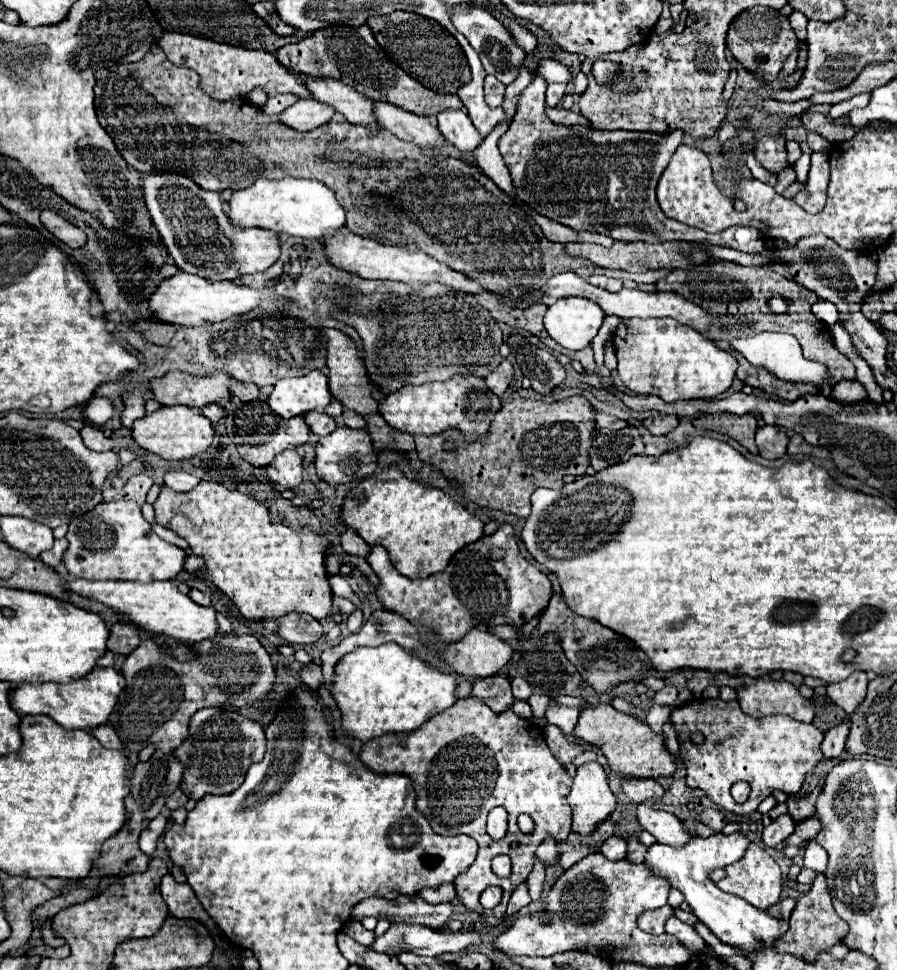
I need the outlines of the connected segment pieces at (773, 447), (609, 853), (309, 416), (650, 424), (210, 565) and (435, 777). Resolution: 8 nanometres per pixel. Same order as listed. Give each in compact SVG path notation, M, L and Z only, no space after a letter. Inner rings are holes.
M762 425L756 431L756 445L758 445L758 453L764 459L778 459L778 457L782 457L786 453L788 435L780 427Z
M610 837L602 843L600 847L600 853L604 857L608 857L610 861L618 861L618 859L624 859L626 857L626 841L622 837Z
M308 411L304 415L304 419L306 419L306 423L308 423L308 427L314 435L328 435L338 427L334 417L330 417L326 413L320 413L320 411Z
M654 415L644 419L644 427L652 433L652 435L666 435L668 431L672 431L678 425L678 417L676 415Z
M200 481L196 489L188 493L178 493L162 487L158 499L154 501L156 523L172 529L176 535L188 541L192 555L204 559L204 569L196 573L196 577L220 589L240 611L242 617L262 621L274 619L290 611L310 613L314 619L324 621L332 615L332 589L328 583L328 573L324 565L328 539L324 531L312 531L310 527L292 529L284 523L276 523L270 519L270 511L260 505L256 499L230 491L214 481Z
M464 697L458 699L450 709L438 713L436 717L428 719L420 729L410 731L410 733L386 733L382 737L370 739L368 743L362 745L360 749L360 761L370 767L372 771L378 773L404 773L412 779L414 791L418 795L416 807L420 813L426 815L426 819L430 821L432 829L440 835L456 835L456 833L466 833L470 837L476 839L476 843L480 845L480 855L476 857L476 861L472 863L472 867L468 869L468 873L462 873L460 877L456 877L454 887L458 893L458 899L470 909L470 911L478 911L484 917L504 917L506 913L506 905L510 899L512 889L526 881L528 873L532 871L534 865L534 851L536 847L546 839L546 837L554 837L556 841L566 841L568 833L570 833L570 823L572 823L572 811L570 805L566 801L566 795L570 793L570 785L572 785L572 777L568 775L568 771L564 769L564 765L560 765L560 761L552 755L552 751L548 749L546 741L544 741L544 731L540 725L536 725L530 719L518 717L512 709L506 709L502 713L494 713L480 697ZM492 807L504 807L508 811L508 831L506 837L500 841L494 841L488 833L486 833L486 815ZM520 813L528 813L534 823L536 829L532 835L524 835L518 827L516 827L516 817ZM516 841L520 847L510 849L510 843ZM496 855L508 855L512 859L512 875L508 879L502 879L498 875L494 875L490 863ZM486 887L500 887L502 889L502 901L500 905L496 905L494 909L484 909L480 905L480 895Z

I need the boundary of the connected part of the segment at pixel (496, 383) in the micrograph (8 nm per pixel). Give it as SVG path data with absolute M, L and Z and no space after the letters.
M504 359L488 377L486 377L486 383L488 387L496 393L496 395L502 395L506 389L508 389L508 383L512 381L512 363L508 359Z

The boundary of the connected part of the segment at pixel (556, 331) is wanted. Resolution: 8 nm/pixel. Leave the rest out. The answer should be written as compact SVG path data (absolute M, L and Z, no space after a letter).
M562 297L548 307L544 327L556 343L578 351L596 337L604 317L604 311L594 301L584 297Z

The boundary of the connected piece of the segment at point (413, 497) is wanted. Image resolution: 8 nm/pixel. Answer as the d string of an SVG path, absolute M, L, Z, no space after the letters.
M394 463L384 467L378 475L366 477L346 495L342 505L342 521L352 529L356 529L368 545L384 545L396 569L406 577L428 577L432 573L444 571L450 557L458 549L478 541L484 535L484 523L480 521L478 515L474 515L464 505L460 505L444 489L406 477Z

